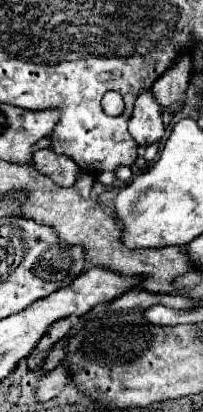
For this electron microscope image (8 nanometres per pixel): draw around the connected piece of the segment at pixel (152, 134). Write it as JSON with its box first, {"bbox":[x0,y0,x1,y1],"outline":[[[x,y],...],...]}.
{"bbox":[131,90,165,146],"outline":[[[149,90],[141,92],[131,114],[131,136],[139,146],[149,146],[161,142],[165,136],[165,126],[161,120],[161,106],[155,102]]]}

